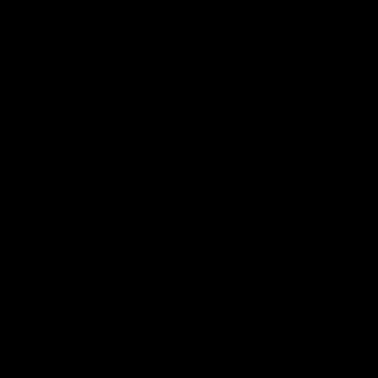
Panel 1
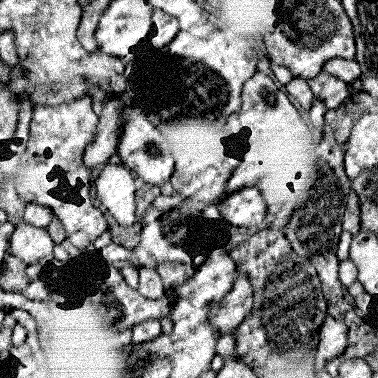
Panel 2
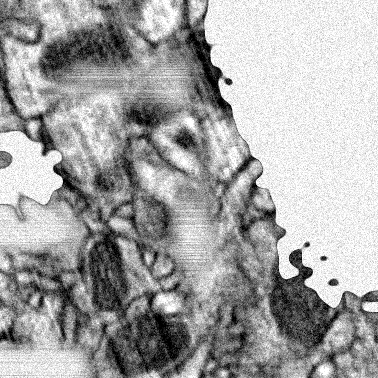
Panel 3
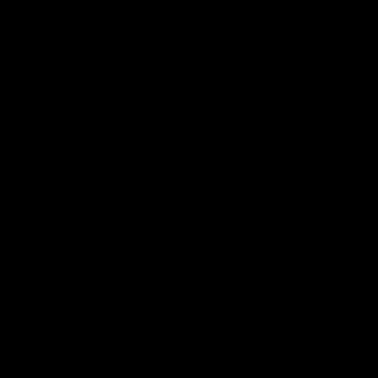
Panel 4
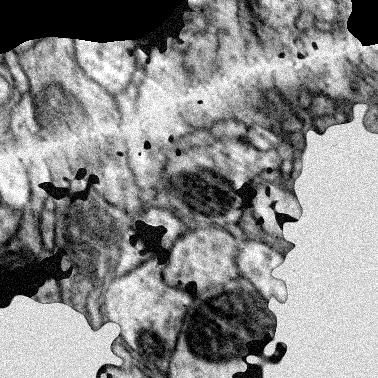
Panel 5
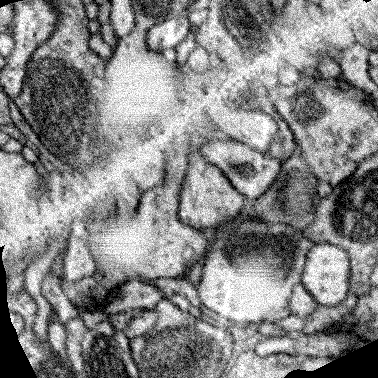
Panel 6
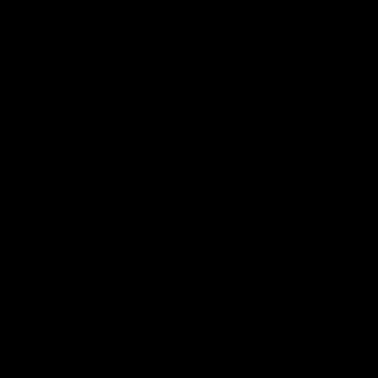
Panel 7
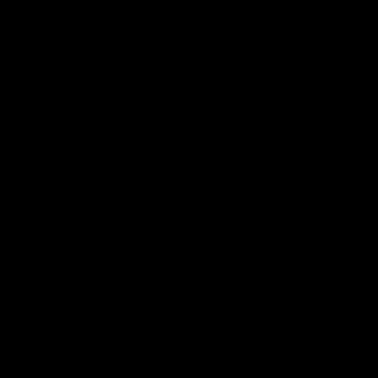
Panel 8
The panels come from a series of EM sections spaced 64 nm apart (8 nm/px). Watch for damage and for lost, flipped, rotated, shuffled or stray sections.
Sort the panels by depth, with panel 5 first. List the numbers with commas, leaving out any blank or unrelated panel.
5, 2, 3, 6

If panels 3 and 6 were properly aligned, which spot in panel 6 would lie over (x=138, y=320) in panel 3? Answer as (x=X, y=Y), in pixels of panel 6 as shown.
(x=193, y=0)

